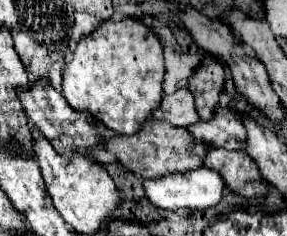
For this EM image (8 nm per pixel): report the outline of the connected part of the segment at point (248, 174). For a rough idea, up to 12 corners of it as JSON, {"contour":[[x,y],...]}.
{"contour":[[211,148],[203,166],[245,198],[265,180],[243,150]]}

